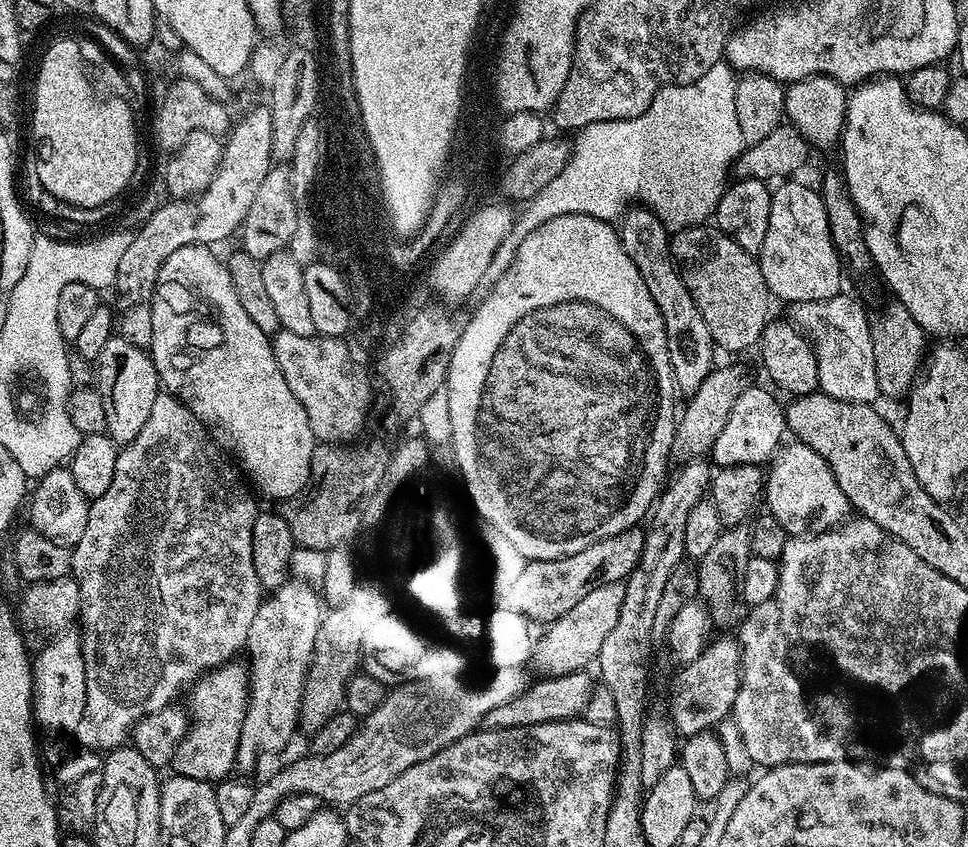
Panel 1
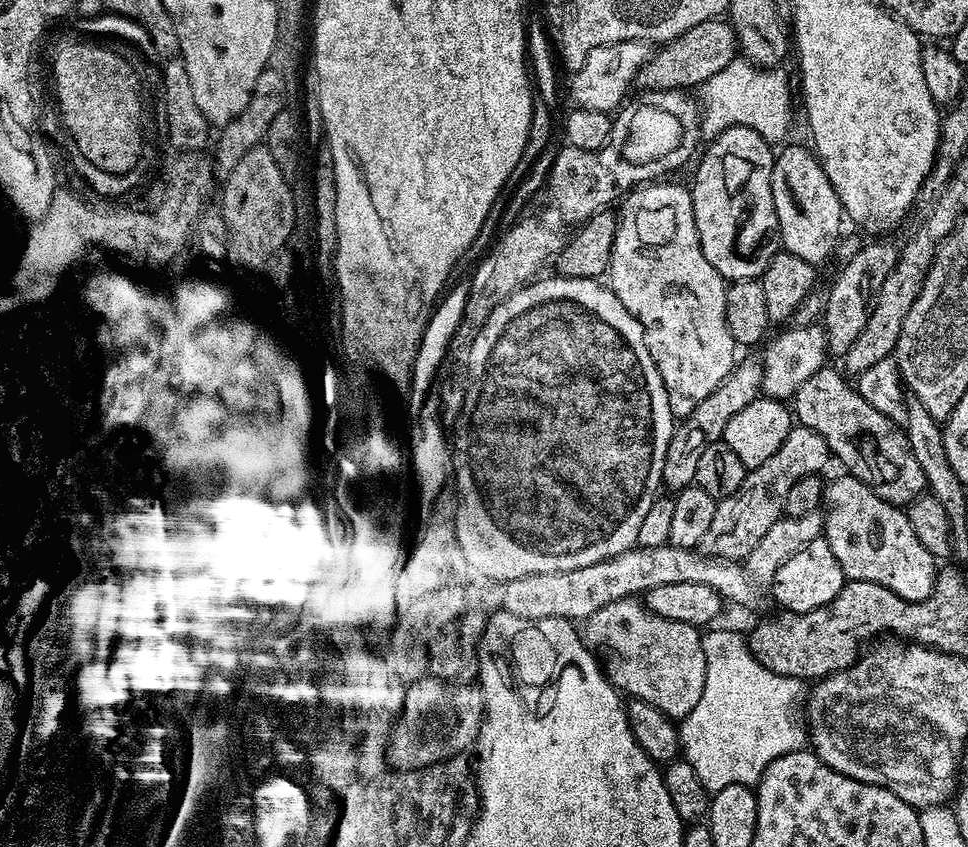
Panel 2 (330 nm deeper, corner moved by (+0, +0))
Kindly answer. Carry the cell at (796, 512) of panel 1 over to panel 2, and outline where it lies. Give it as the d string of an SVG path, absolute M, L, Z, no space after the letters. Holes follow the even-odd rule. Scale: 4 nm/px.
M851 474L837 480L829 479L824 486L823 539L827 540L834 558L842 566L848 580L878 582L894 590L904 600L918 602L934 590L938 560L918 542L914 526L910 526L903 507L886 502ZM828 508L828 512L827 512Z

